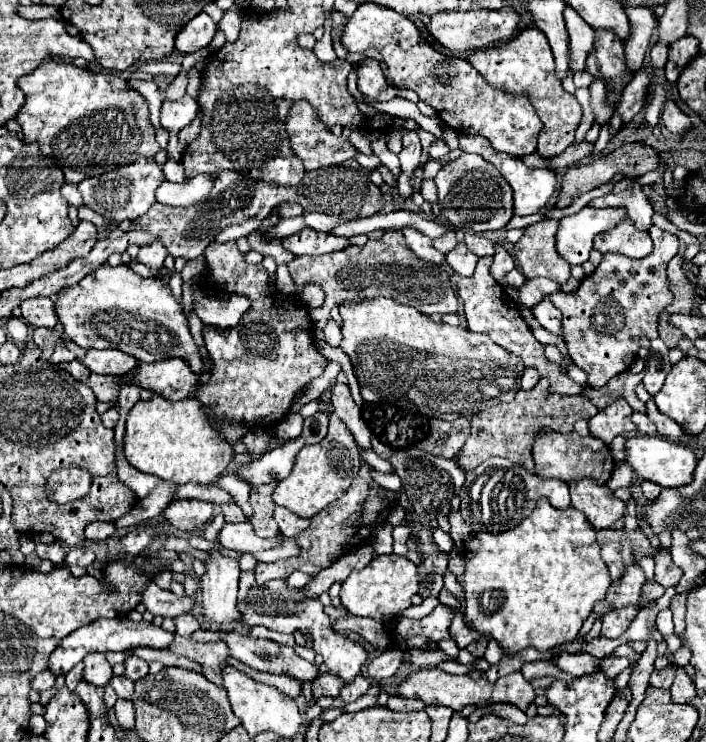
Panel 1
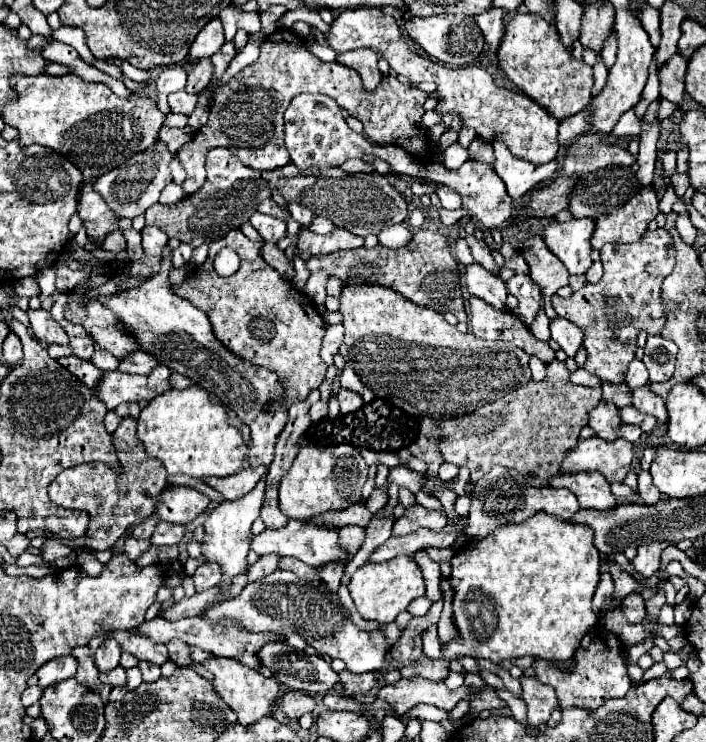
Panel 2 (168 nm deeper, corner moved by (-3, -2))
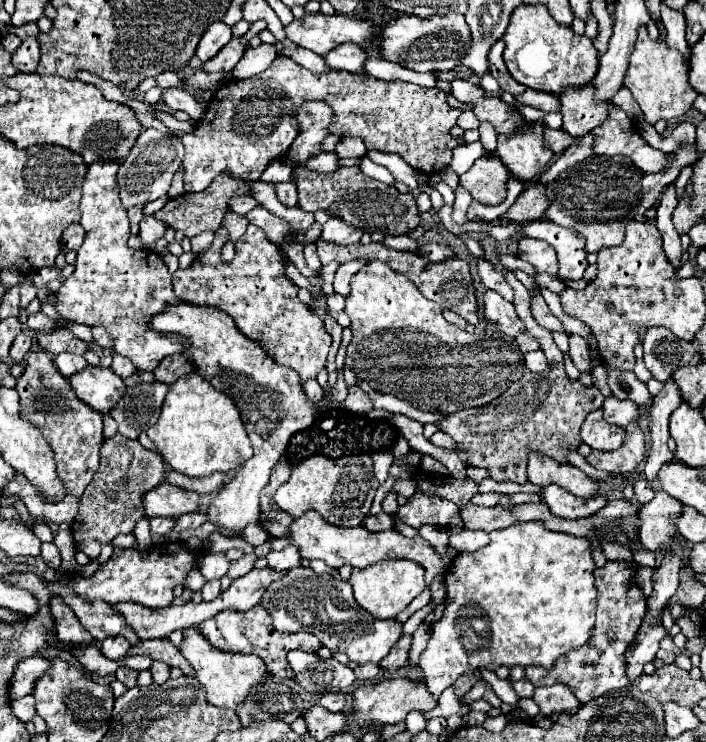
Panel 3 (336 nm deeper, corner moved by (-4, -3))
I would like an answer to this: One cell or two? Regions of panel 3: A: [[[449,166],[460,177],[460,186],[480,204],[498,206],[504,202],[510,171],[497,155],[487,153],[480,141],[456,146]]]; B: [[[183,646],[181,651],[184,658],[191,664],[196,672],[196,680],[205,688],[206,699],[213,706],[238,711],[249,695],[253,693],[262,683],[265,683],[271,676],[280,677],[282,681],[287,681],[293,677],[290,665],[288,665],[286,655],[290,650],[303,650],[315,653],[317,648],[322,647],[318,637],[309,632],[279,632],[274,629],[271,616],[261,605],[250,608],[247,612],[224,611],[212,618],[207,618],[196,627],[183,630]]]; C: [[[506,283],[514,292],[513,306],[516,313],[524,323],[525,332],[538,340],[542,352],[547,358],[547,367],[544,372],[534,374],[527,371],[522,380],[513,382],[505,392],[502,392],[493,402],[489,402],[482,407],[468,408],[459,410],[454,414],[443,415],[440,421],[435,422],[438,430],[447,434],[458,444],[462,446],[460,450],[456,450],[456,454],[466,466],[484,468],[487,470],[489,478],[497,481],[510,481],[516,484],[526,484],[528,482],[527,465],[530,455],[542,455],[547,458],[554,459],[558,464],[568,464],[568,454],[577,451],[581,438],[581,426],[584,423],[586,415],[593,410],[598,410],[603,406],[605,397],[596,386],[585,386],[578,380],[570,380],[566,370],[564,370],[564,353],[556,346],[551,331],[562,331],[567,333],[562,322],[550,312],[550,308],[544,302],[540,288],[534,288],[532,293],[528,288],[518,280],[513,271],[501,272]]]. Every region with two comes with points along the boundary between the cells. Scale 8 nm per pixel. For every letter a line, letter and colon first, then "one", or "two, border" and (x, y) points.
A: two, border (486, 152), (472, 164), (460, 176)
B: two, border (196, 627), (199, 633), (219, 650), (257, 655), (271, 675)
C: two, border (531, 293), (529, 297), (531, 317), (539, 325), (551, 330)

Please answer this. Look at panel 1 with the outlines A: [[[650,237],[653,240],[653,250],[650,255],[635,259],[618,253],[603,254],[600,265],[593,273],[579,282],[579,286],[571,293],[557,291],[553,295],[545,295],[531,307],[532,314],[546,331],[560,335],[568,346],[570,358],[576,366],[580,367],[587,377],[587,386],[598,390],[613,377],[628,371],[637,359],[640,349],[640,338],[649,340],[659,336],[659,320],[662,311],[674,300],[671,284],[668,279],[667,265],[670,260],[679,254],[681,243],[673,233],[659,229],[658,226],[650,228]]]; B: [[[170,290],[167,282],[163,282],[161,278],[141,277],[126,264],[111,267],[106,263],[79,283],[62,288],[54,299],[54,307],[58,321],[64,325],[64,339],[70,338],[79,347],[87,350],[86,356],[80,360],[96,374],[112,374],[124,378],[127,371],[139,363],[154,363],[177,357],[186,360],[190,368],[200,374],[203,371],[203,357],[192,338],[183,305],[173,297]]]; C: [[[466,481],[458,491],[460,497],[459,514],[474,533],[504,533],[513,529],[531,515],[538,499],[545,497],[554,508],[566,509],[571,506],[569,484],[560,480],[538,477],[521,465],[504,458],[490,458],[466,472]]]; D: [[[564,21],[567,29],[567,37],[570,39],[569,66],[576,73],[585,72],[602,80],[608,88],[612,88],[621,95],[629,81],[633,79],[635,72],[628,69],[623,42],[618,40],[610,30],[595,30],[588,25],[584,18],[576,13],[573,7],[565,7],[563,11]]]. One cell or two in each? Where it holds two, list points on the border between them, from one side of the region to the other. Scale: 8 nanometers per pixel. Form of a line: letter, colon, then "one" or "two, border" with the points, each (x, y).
A: two, border (549, 296), (549, 300), (561, 314), (561, 335)
B: two, border (87, 350), (92, 346), (95, 348), (121, 350), (139, 362)
C: one
D: two, border (595, 30), (593, 46), (585, 59), (586, 69)

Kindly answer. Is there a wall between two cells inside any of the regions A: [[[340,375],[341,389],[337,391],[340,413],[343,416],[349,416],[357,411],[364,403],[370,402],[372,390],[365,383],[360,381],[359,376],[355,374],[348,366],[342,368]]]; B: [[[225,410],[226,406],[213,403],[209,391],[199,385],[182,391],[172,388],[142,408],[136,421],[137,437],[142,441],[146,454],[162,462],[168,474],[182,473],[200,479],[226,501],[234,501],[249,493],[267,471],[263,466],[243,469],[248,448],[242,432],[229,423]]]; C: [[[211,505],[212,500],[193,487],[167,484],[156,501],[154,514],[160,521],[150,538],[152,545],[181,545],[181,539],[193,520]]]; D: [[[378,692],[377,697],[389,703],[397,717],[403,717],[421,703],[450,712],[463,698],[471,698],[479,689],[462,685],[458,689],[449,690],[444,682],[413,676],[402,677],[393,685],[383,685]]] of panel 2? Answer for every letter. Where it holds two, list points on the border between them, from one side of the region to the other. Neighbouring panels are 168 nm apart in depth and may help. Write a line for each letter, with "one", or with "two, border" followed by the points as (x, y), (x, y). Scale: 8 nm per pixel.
A: two, border (341, 387), (343, 386), (357, 392), (365, 402)
B: two, border (242, 470), (220, 477), (206, 476), (200, 479)
C: two, border (160, 520), (180, 523), (187, 527)
D: one

